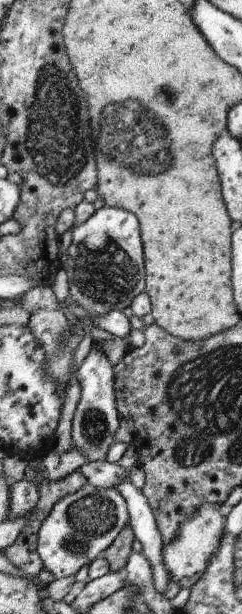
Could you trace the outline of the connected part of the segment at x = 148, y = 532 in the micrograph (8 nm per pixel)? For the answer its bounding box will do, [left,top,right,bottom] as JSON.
[117,479,169,595]

